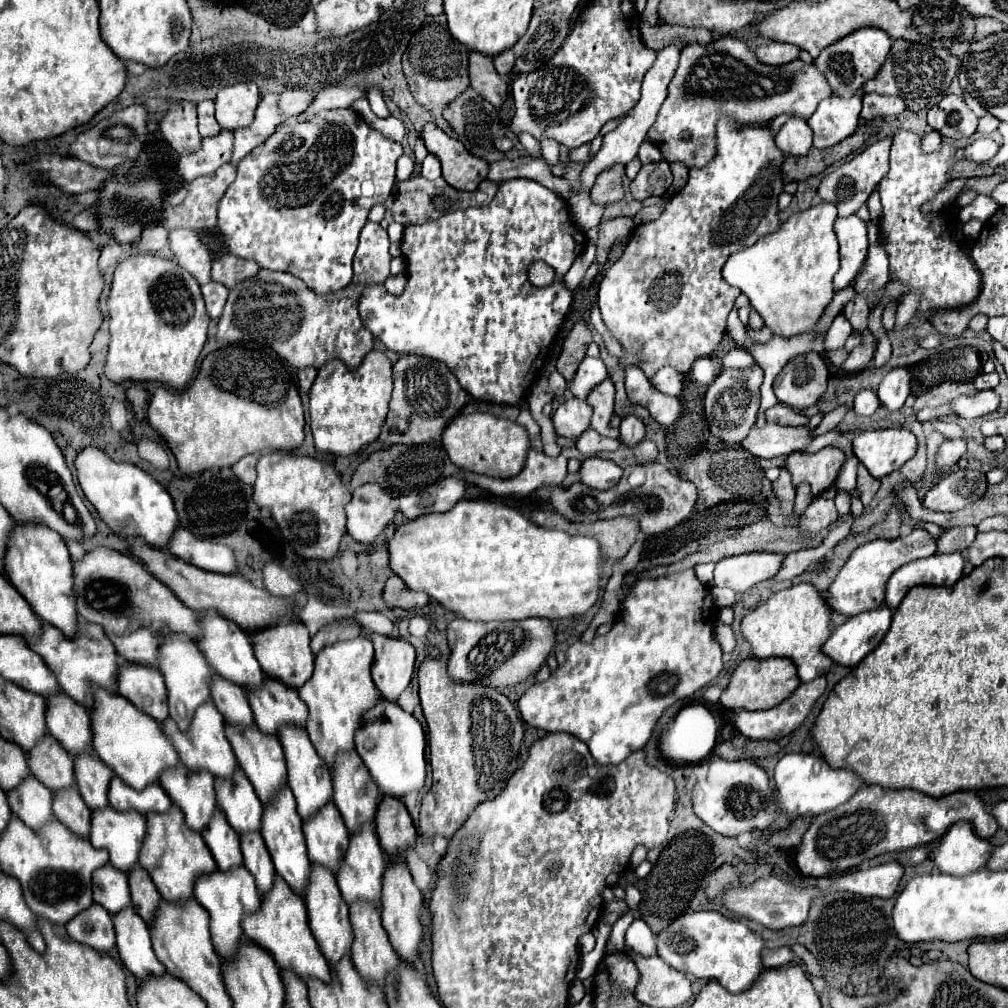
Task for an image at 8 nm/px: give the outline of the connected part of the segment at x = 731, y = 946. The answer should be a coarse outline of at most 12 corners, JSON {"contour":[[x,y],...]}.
{"contour":[[711,910],[655,936],[657,956],[733,994],[763,970],[763,938]]}

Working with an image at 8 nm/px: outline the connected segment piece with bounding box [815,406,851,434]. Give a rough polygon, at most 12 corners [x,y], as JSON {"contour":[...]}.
{"contour":[[837,406],[817,426],[815,434],[825,434],[843,420],[849,406]]}

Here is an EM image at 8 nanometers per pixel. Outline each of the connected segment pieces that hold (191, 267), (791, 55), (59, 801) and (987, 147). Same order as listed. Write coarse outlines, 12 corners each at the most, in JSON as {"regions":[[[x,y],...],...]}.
{"regions":[[[193,230],[169,232],[177,264],[199,284],[211,280],[211,256]],[[785,42],[759,46],[761,62],[779,66],[797,60],[801,48]],[[77,786],[53,794],[53,814],[77,836],[89,836],[91,810]],[[979,138],[963,156],[975,162],[987,162],[997,154],[999,146],[991,138]]]}

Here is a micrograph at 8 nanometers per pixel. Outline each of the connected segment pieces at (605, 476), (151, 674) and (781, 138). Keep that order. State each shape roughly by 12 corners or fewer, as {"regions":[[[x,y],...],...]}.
{"regions":[[[585,458],[581,482],[595,490],[615,486],[623,470],[601,458]],[[123,664],[117,692],[157,722],[169,716],[153,666]],[[789,118],[775,136],[791,156],[813,146],[813,130],[803,118]]]}

